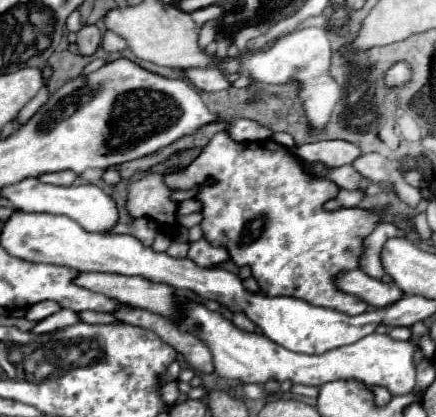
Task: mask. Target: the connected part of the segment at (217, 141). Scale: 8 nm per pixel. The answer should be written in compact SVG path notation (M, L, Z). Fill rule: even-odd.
M217 132L205 146L203 154L177 174L169 174L165 178L165 184L177 190L203 184L197 196L203 202L203 236L211 244L225 244L229 248L231 260L237 266L251 266L263 294L301 298L309 304L333 308L349 316L363 314L367 310L367 304L361 298L339 292L333 286L333 276L341 270L359 268L361 240L377 226L379 216L377 212L367 212L359 208L341 208L337 212L325 210L323 204L337 194L337 184L331 180L317 180L305 174L301 162L287 148L271 140L233 142L227 132ZM207 176L213 176L217 184L205 186Z

